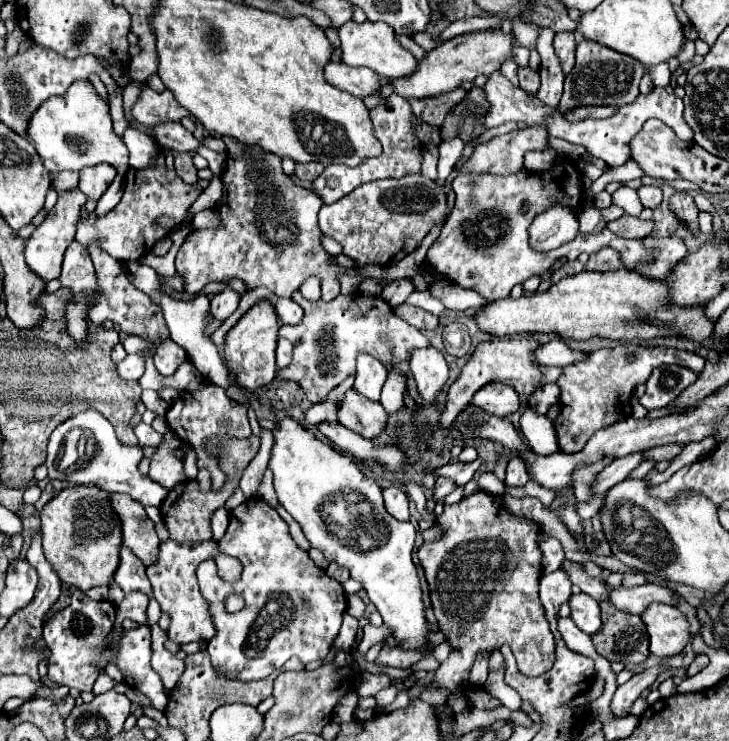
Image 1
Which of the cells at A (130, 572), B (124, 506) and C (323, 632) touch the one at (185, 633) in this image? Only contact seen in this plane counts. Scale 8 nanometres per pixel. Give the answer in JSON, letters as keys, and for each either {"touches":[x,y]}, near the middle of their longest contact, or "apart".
{"A":{"touches":[149,580]},"B":{"touches":[157,555]},"C":{"touches":[207,602]}}

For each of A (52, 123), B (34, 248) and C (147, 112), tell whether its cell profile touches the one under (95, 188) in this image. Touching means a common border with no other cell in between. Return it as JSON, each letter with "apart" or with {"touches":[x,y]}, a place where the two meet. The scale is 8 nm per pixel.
{"A":{"touches":[99,163]},"B":{"touches":[82,192]},"C":"apart"}

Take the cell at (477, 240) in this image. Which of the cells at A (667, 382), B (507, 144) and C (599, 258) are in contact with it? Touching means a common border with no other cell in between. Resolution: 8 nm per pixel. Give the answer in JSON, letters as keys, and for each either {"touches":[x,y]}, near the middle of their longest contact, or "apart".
{"A":"apart","B":{"touches":[491,173]},"C":{"touches":[612,249]}}

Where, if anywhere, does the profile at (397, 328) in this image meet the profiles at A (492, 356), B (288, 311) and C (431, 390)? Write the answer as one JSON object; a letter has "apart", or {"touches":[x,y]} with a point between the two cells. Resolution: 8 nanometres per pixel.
{"A":"apart","B":{"touches":[301,308]},"C":{"touches":[422,347]}}

